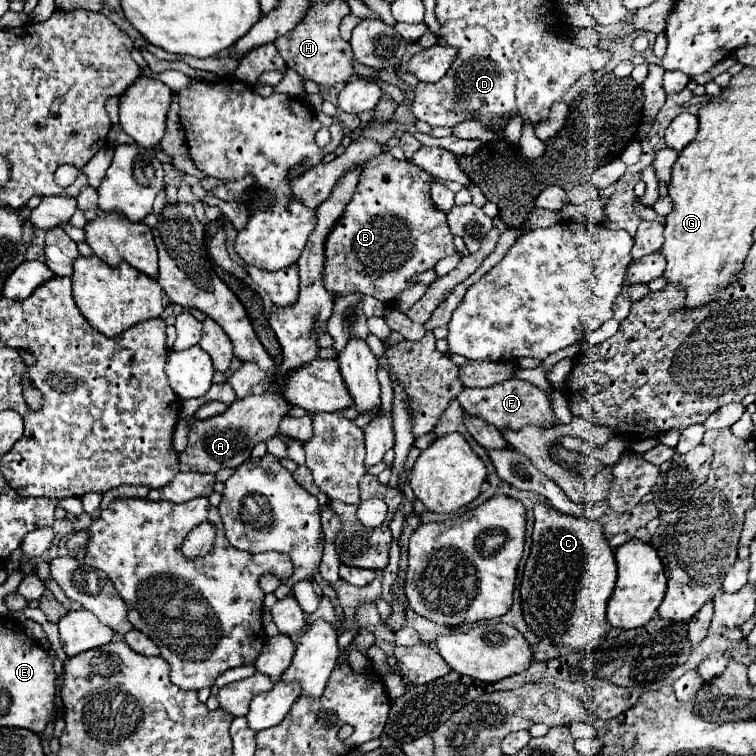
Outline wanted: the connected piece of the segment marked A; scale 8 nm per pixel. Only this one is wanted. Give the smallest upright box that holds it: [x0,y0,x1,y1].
[179,384,293,472]

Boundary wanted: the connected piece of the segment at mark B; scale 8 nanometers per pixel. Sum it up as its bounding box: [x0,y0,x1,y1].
[325,152,459,302]

